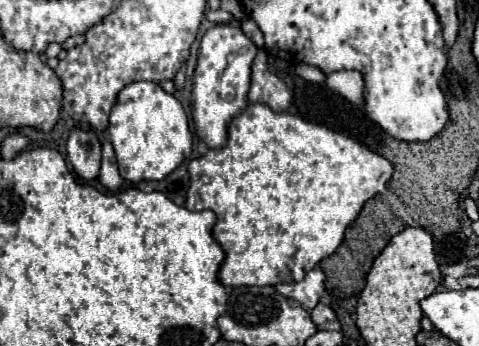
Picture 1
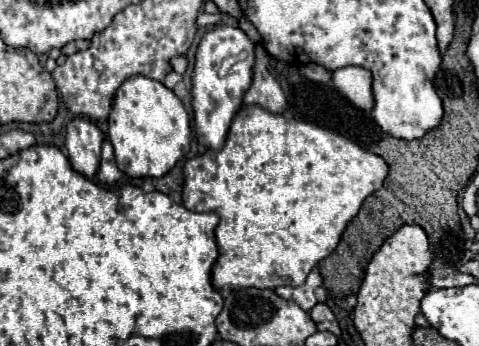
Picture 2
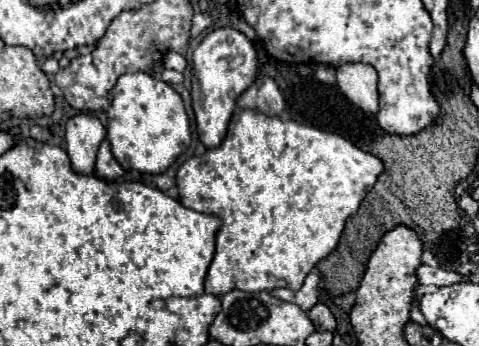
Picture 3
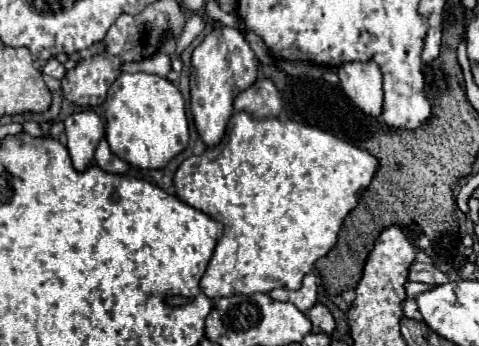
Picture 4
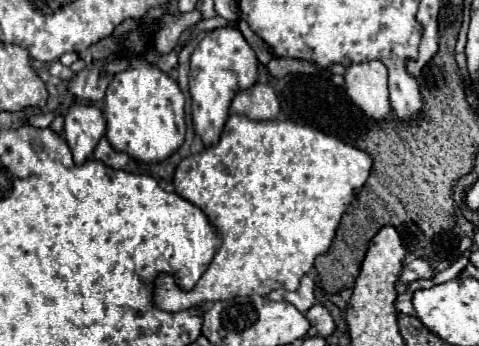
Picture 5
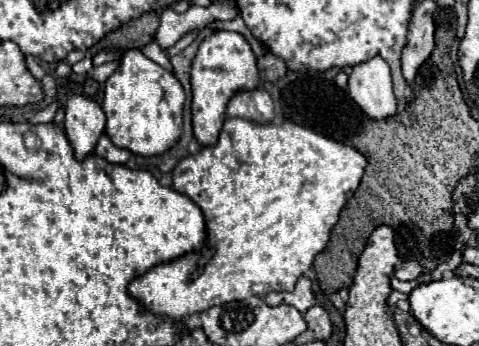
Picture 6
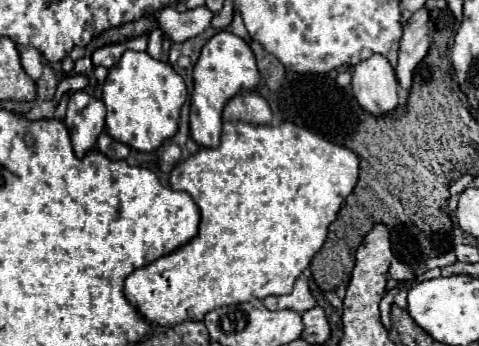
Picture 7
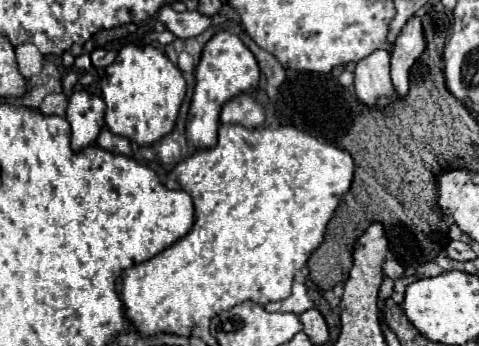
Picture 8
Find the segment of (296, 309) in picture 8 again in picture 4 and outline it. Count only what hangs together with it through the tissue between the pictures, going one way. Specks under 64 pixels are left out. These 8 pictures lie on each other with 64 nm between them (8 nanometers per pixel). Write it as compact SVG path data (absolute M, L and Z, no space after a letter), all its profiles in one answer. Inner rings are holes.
M306 274L300 290L288 290L288 288L276 288L270 292L274 300L280 302L292 302L300 312L308 312L316 304L316 274Z

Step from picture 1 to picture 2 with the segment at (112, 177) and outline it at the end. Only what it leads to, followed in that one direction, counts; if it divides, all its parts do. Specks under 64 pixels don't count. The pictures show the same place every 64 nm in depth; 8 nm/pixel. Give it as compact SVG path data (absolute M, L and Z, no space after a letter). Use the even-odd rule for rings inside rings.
M110 140L102 142L102 160L100 160L100 168L98 168L96 178L102 184L106 184L106 186L114 186L122 178L118 166L116 166L116 160L112 156L112 144L110 144Z

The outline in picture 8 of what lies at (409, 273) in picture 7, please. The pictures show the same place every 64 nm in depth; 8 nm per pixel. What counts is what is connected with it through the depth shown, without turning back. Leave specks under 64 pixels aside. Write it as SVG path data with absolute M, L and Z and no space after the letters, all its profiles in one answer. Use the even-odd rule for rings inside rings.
M386 258L386 262L384 262L384 274L386 274L388 278L396 280L396 278L402 278L402 276L404 276L404 268L402 268L396 260Z

